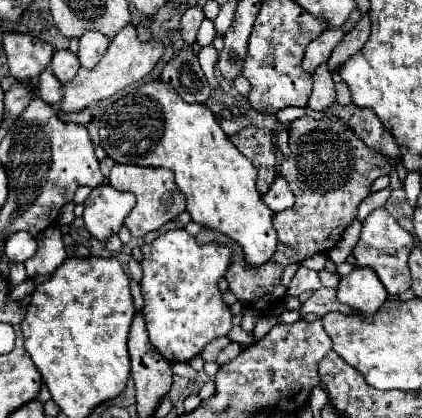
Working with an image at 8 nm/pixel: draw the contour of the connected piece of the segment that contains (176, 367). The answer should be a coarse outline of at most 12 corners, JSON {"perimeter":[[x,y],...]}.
{"perimeter":[[174,362],[172,372],[190,380],[196,372],[188,362]]}

